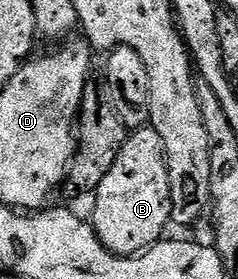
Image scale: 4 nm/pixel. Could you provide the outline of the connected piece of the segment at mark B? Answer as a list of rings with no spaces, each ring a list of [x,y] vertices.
[[[151,124],[129,133],[126,144],[122,144],[122,152],[118,152],[118,160],[114,160],[114,168],[110,168],[102,184],[98,184],[94,198],[96,203],[92,206],[90,221],[98,240],[110,253],[121,256],[143,254],[148,247],[165,237],[164,229],[169,229],[172,220],[170,176],[164,159],[162,136],[158,136],[158,132]]]

